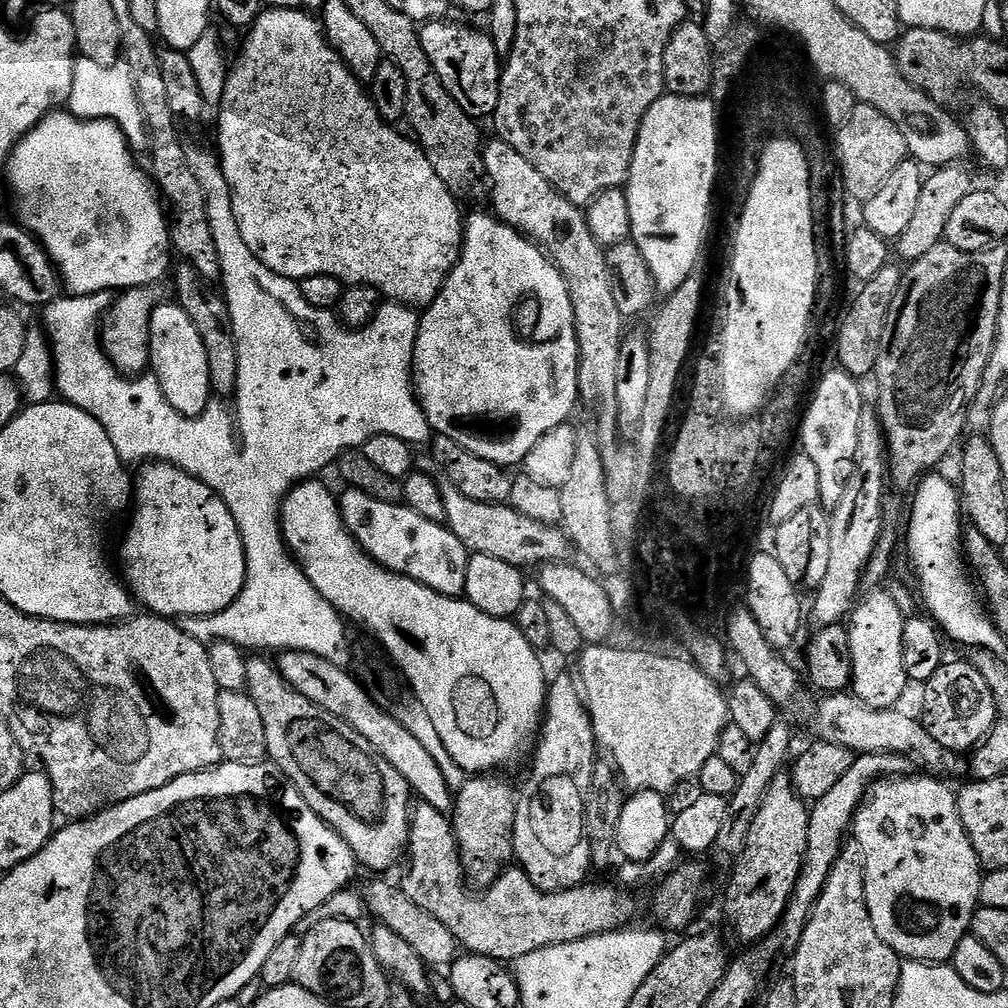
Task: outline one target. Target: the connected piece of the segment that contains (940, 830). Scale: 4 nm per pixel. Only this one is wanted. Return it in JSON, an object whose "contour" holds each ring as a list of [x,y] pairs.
{"contour":[[[923,774],[924,776],[912,775],[881,778],[869,788],[868,795],[860,806],[860,811],[856,813],[854,838],[862,846],[866,906],[870,910],[870,922],[874,922],[874,930],[878,930],[878,938],[882,938],[882,942],[886,942],[886,946],[893,948],[904,960],[923,960],[925,964],[942,964],[951,961],[954,950],[958,950],[958,942],[962,942],[962,938],[969,935],[974,914],[977,908],[981,907],[982,869],[978,854],[962,826],[962,818],[958,814],[958,806],[956,805],[956,792],[953,789],[948,789],[943,784],[943,782],[945,783],[943,779],[933,778],[928,774]]]}

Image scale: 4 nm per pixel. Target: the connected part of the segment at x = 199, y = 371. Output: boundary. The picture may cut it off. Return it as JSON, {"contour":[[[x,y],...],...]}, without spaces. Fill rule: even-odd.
{"contour":[[[160,303],[152,312],[148,339],[150,372],[158,386],[162,386],[162,394],[175,415],[201,416],[214,400],[206,346],[202,346],[202,338],[186,310],[182,310],[179,303],[168,303]]]}

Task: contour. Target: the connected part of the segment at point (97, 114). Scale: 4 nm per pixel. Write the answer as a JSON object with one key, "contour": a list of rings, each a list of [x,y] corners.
{"contour":[[[80,56],[72,66],[72,85],[66,108],[79,120],[113,120],[133,149],[140,150],[143,144],[145,147],[144,115],[138,106],[134,78],[130,78],[130,66],[126,63],[117,62],[103,68],[98,66],[98,62],[90,62],[90,58]]]}

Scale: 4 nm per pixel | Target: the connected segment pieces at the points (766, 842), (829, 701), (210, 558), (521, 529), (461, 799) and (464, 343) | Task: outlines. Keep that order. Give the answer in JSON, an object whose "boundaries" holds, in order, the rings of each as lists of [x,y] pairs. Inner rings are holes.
{"boundaries":[[[[780,771],[774,782],[770,782],[762,810],[758,810],[758,818],[754,818],[754,826],[750,826],[750,838],[746,838],[746,846],[731,869],[732,885],[728,888],[724,912],[737,938],[745,940],[745,945],[755,945],[770,935],[784,916],[806,858],[806,842],[810,839],[809,811],[809,805],[796,793],[791,775]]],[[[828,694],[821,700],[824,701],[816,712],[816,732],[820,740],[846,746],[853,754],[897,752],[899,756],[908,757],[909,761],[921,760],[929,768],[925,768],[929,773],[943,774],[945,777],[954,775],[960,768],[961,757],[942,746],[942,742],[934,742],[917,717],[915,720],[896,708],[871,708],[851,694]]],[[[149,462],[143,465],[139,472],[140,477],[137,475],[134,480],[134,509],[136,508],[136,513],[132,516],[132,525],[129,526],[128,533],[124,536],[124,549],[120,552],[121,558],[124,559],[125,577],[123,576],[123,579],[133,597],[139,603],[141,600],[148,607],[145,609],[149,613],[165,618],[183,618],[185,616],[199,618],[213,616],[226,610],[234,602],[234,598],[238,598],[238,594],[242,594],[242,586],[246,582],[246,554],[242,546],[242,538],[238,534],[238,526],[234,522],[234,514],[230,514],[226,502],[222,502],[222,498],[218,498],[218,494],[214,494],[214,490],[210,490],[205,484],[198,482],[198,478],[186,474],[180,468],[175,468],[173,464]]],[[[447,482],[440,484],[440,493],[446,506],[444,524],[458,538],[458,542],[468,548],[469,553],[487,554],[490,558],[510,562],[521,570],[532,567],[535,569],[537,566],[569,559],[570,541],[559,527],[534,522],[534,518],[518,514],[518,510],[514,510],[507,503],[487,504],[466,498]]],[[[472,774],[454,796],[450,813],[460,851],[464,879],[473,889],[491,888],[501,872],[513,863],[512,823],[516,817],[517,789],[492,774]]],[[[487,211],[476,212],[464,221],[464,246],[460,249],[460,258],[450,270],[438,298],[423,309],[420,316],[420,329],[416,339],[416,349],[412,355],[412,375],[414,377],[414,387],[423,408],[426,418],[430,422],[433,433],[442,435],[453,435],[452,424],[459,420],[472,420],[475,416],[509,416],[516,420],[517,428],[513,430],[512,436],[505,440],[487,440],[484,436],[476,436],[470,442],[470,449],[474,455],[487,462],[501,466],[508,464],[519,465],[534,450],[534,446],[550,430],[554,430],[560,424],[569,423],[572,411],[576,408],[576,400],[581,399],[580,383],[578,374],[580,373],[580,351],[578,350],[578,338],[576,337],[576,323],[574,322],[574,306],[570,298],[570,290],[562,278],[562,274],[548,259],[543,248],[538,244],[533,244],[527,236],[514,231],[509,224],[503,224],[495,215]]]]}

